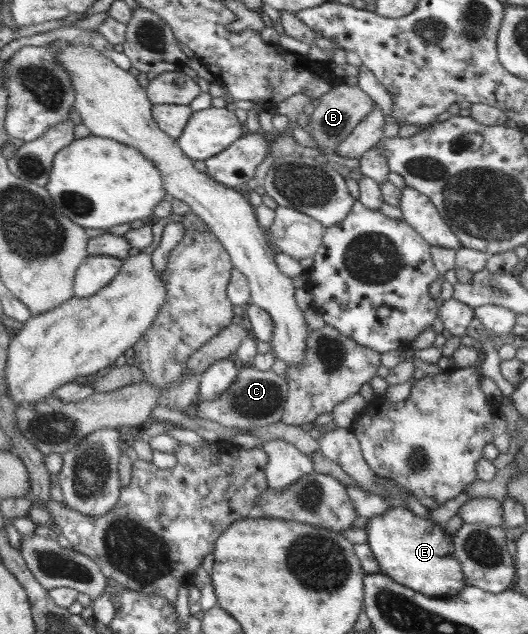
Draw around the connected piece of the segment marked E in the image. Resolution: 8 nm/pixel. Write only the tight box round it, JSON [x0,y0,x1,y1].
[365,505,465,597]

